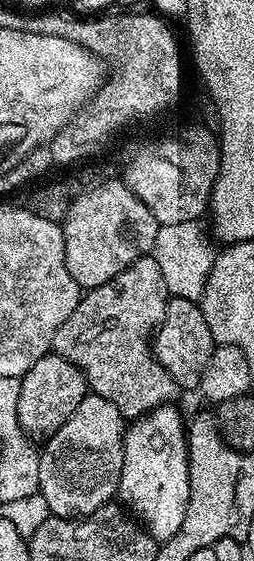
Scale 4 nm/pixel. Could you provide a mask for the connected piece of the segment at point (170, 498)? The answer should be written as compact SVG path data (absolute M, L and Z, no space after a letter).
M167 404L134 420L124 432L121 481L117 492L120 502L156 539L167 542L185 521L188 509L189 481L187 437L184 419L177 407Z

